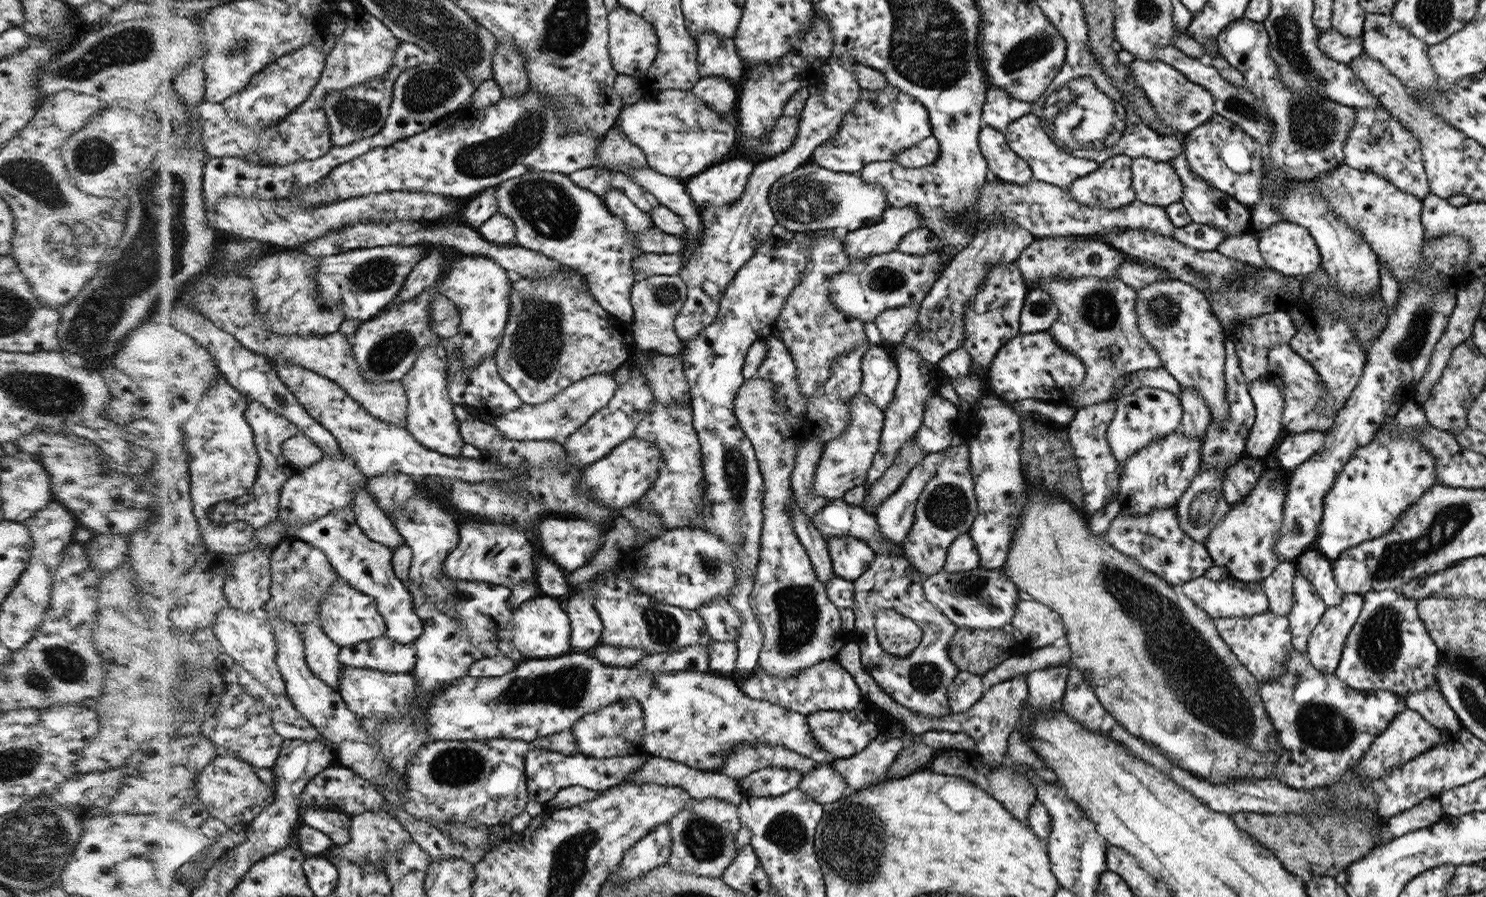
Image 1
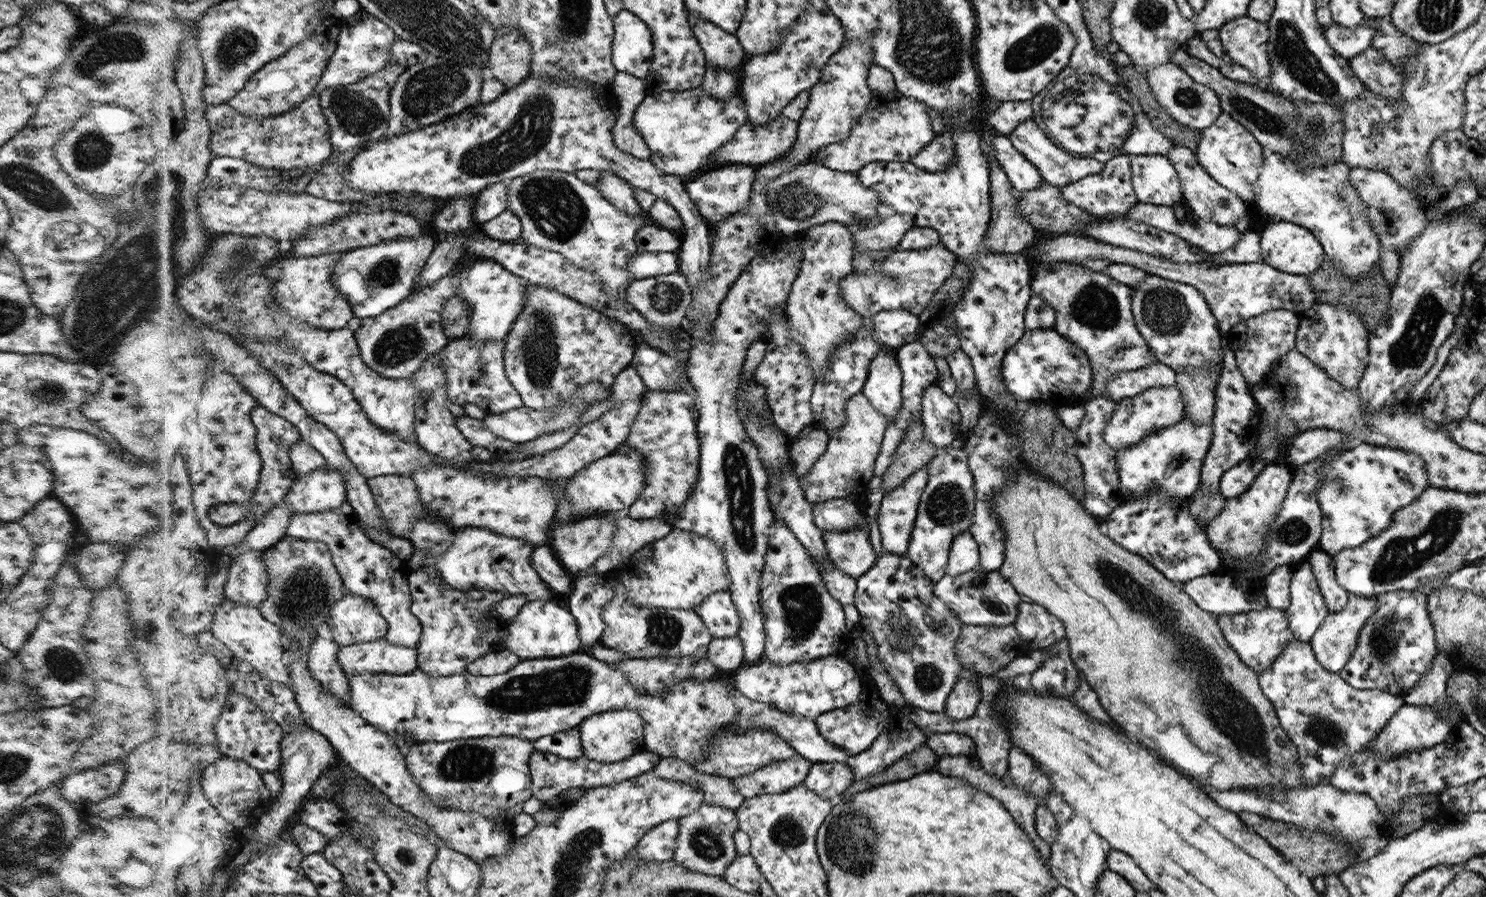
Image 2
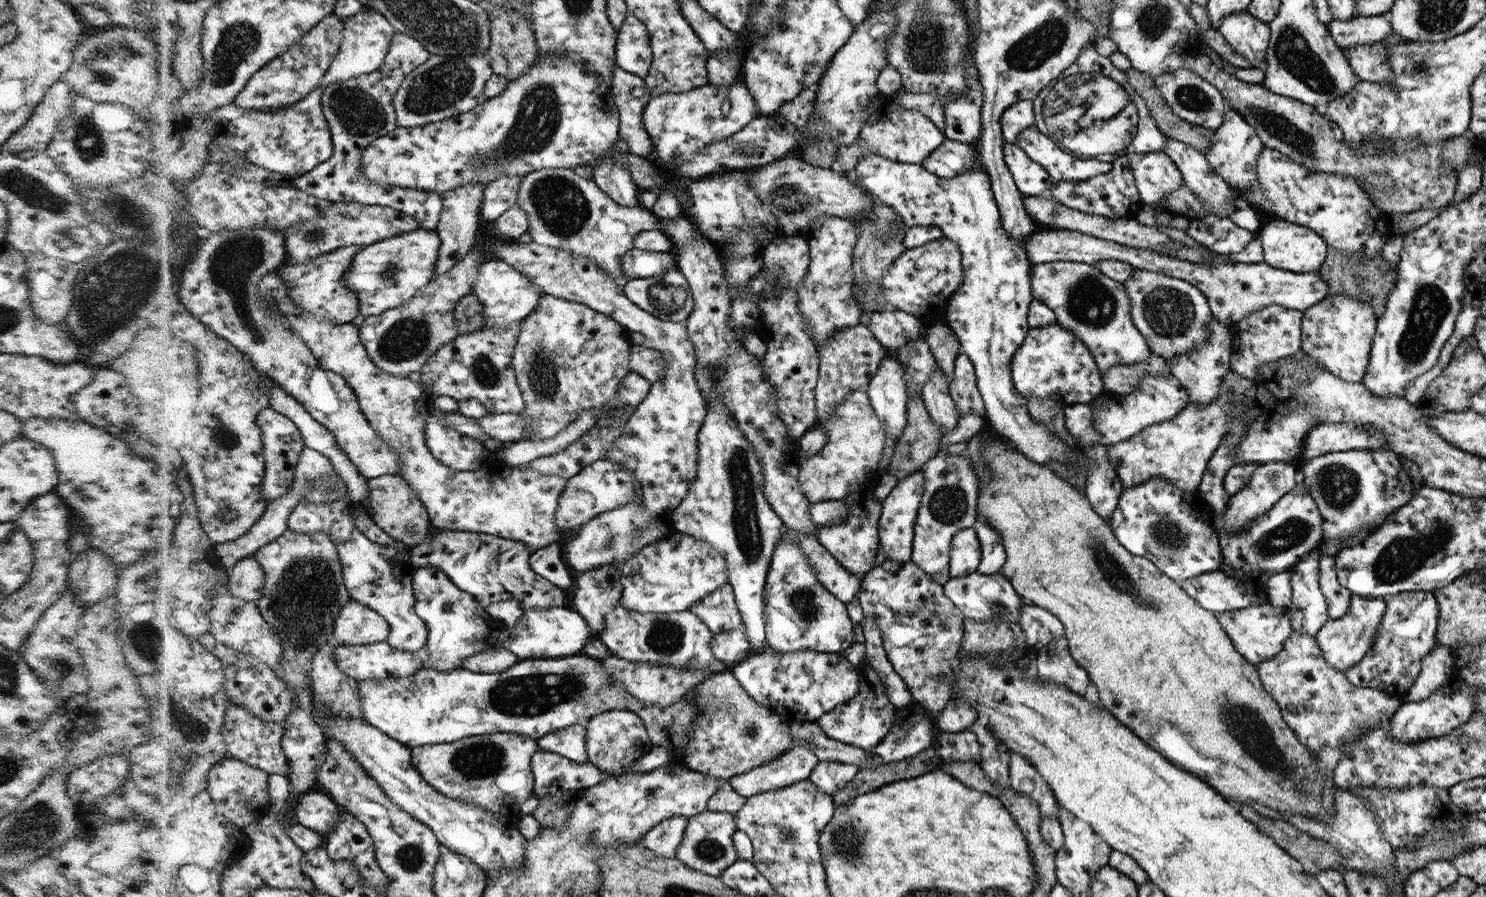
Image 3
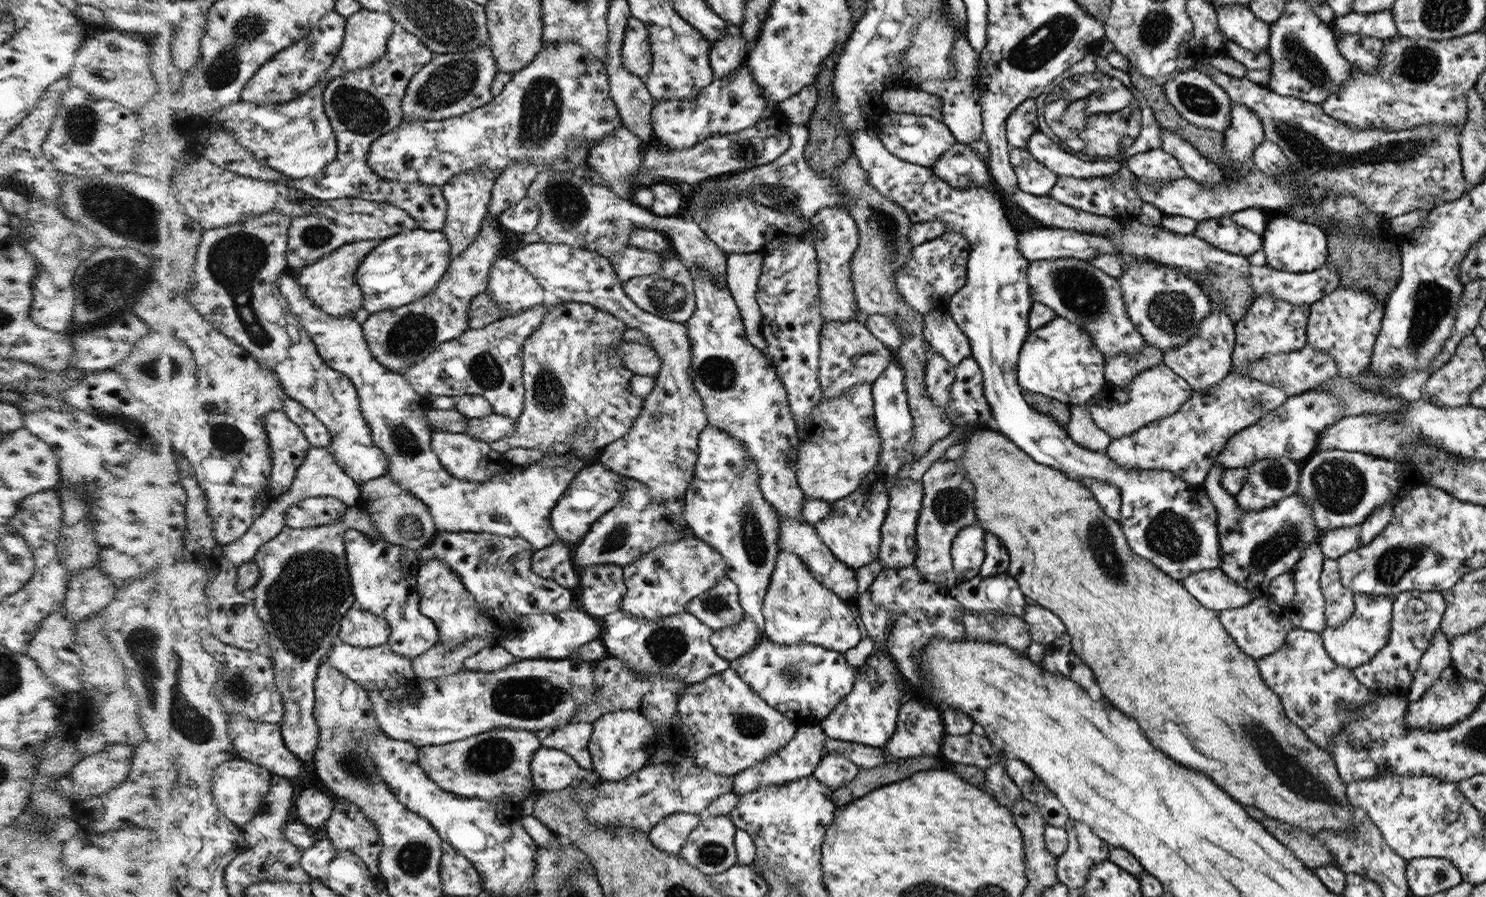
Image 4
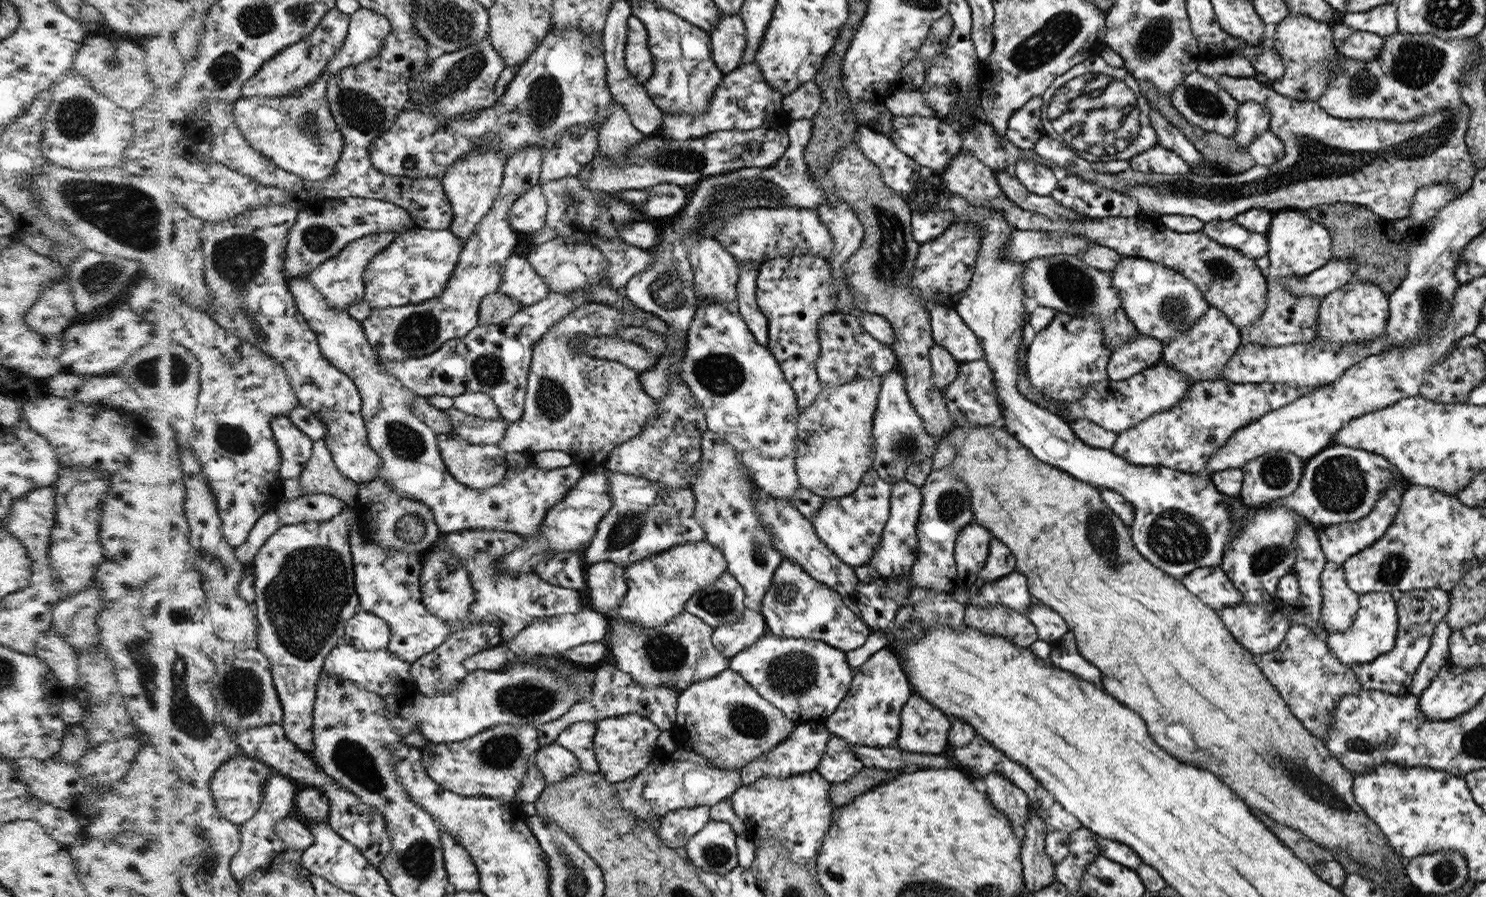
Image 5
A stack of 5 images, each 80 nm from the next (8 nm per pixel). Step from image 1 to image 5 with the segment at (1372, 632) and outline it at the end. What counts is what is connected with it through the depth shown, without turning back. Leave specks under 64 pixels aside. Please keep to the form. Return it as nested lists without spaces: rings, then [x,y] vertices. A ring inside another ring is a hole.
[[[1439,588],[1412,589],[1397,595],[1397,635],[1392,651],[1376,657],[1372,662],[1350,665],[1356,673],[1358,687],[1384,691],[1392,696],[1410,695],[1410,685],[1416,669],[1432,646],[1431,636],[1436,625],[1449,611],[1449,593]]]

